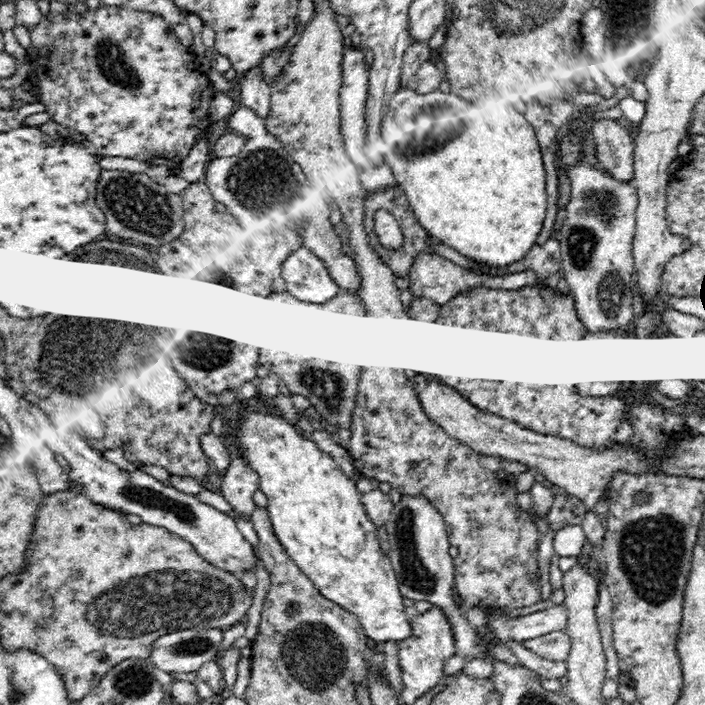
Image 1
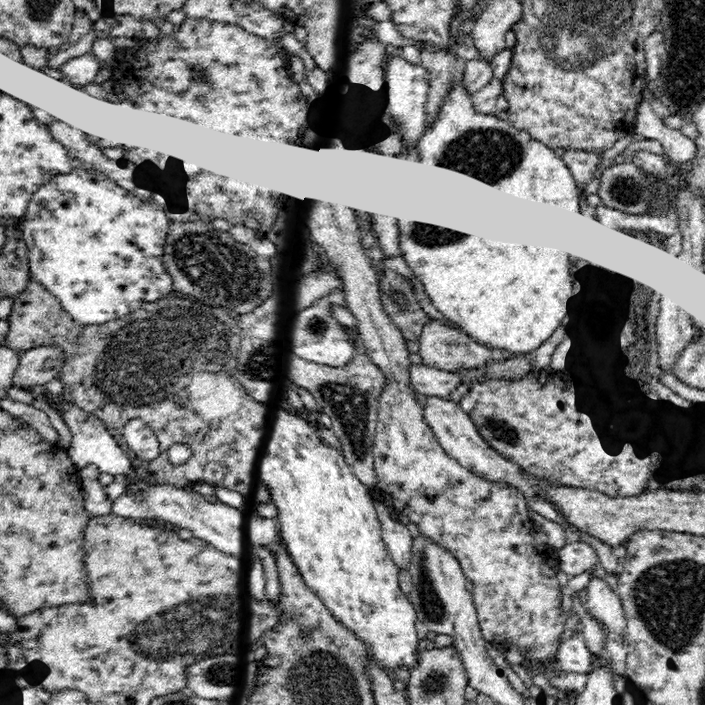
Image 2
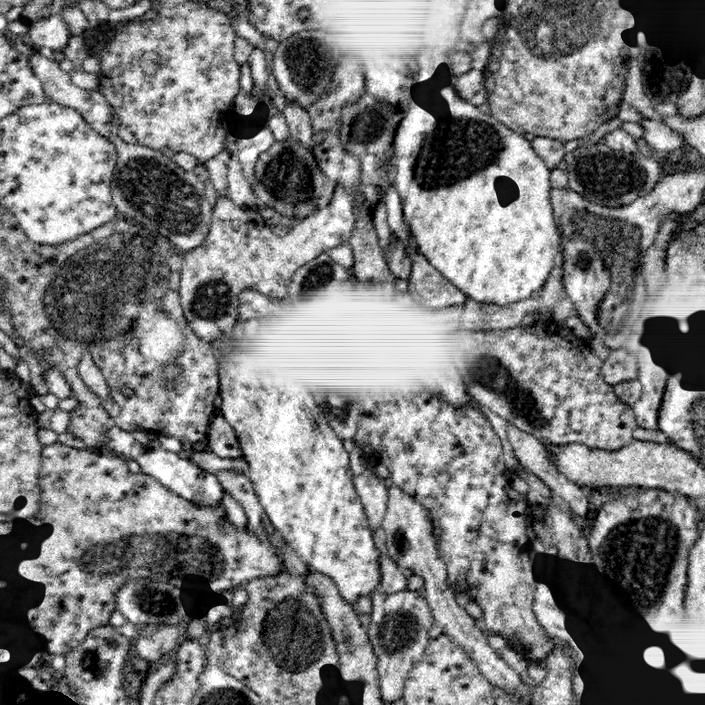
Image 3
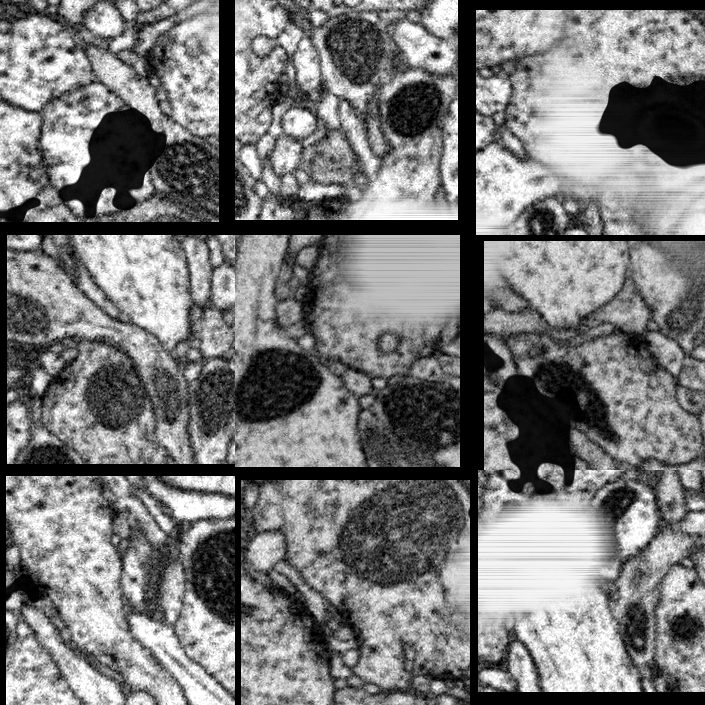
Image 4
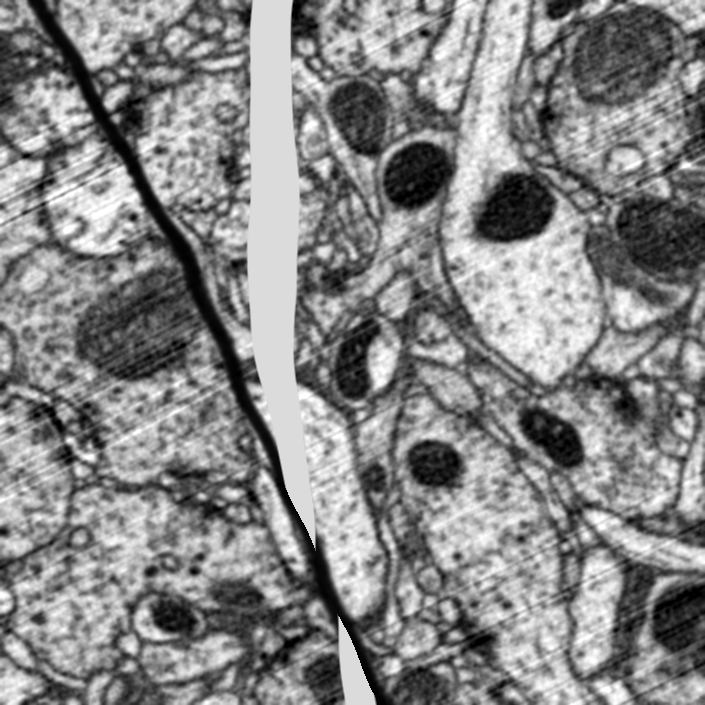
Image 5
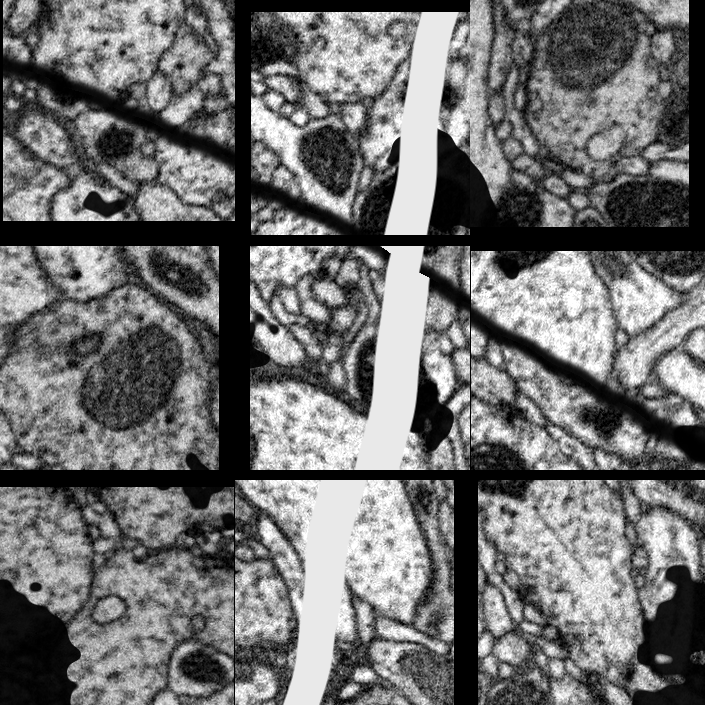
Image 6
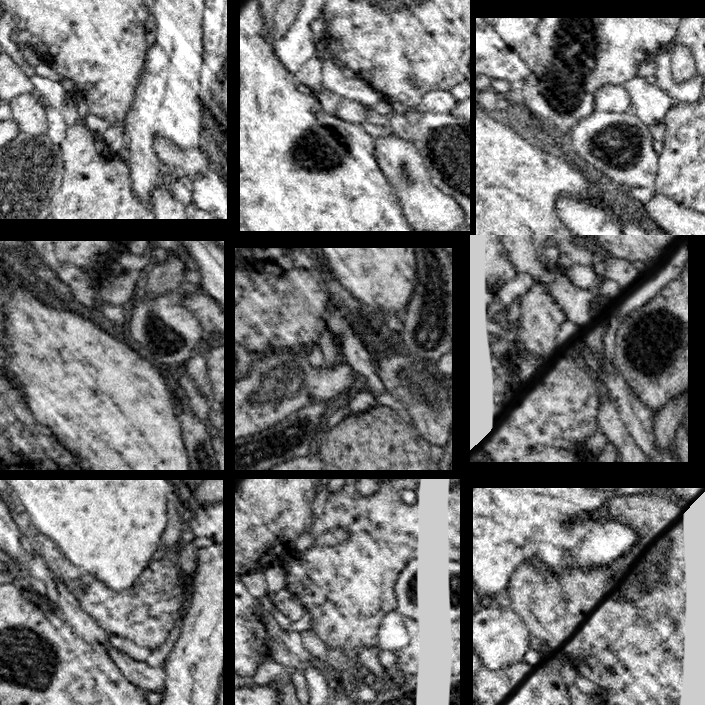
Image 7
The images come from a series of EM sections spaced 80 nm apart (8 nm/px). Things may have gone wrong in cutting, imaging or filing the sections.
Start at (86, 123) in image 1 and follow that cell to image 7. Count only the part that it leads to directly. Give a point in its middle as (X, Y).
(699, 164)

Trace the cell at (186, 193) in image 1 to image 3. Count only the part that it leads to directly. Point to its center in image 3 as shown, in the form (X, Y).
(244, 251)

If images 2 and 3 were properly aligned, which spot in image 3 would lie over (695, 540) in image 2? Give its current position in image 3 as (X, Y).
(667, 495)

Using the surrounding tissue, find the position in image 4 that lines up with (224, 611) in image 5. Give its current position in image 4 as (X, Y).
(11, 333)

